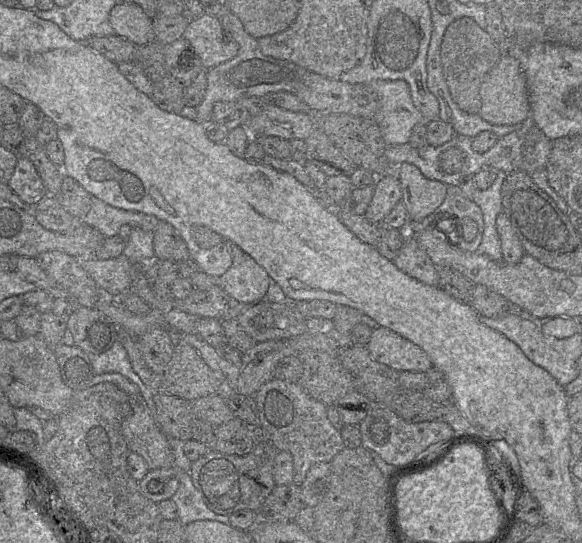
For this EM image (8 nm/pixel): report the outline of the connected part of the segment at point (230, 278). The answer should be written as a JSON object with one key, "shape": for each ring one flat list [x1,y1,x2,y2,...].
{"shape":[[233,250,231,267,218,278,218,284,235,300,245,304,265,300,271,278,250,255]]}

